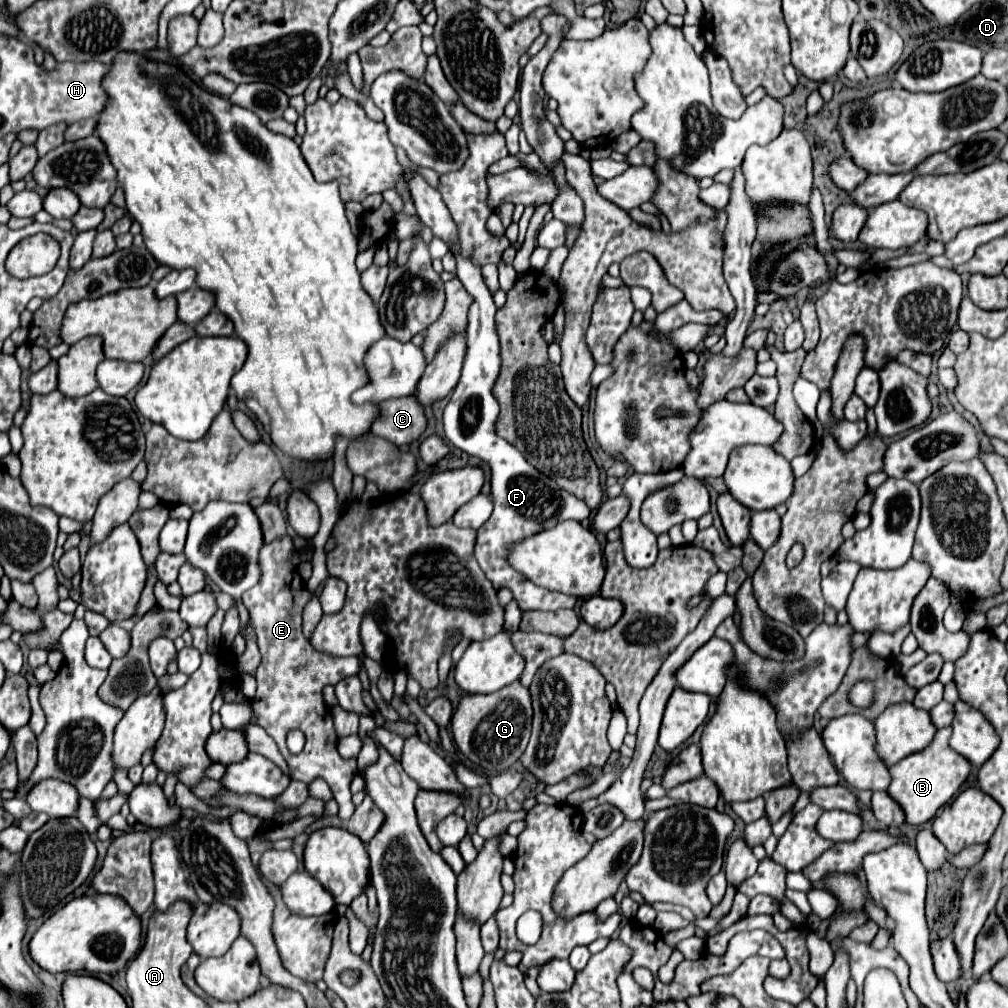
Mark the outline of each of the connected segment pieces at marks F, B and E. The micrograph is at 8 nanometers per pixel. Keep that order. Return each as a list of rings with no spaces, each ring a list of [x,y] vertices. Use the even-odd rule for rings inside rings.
[[[414,174],[408,178],[408,188],[416,206],[418,216],[422,222],[432,230],[436,238],[448,244],[456,258],[456,276],[468,290],[468,294],[474,298],[468,310],[468,354],[466,362],[462,368],[460,382],[444,410],[444,430],[446,438],[450,440],[452,446],[478,456],[484,460],[490,470],[492,470],[492,494],[494,494],[494,514],[490,520],[478,528],[478,538],[474,546],[474,558],[478,560],[480,568],[484,570],[486,578],[492,582],[496,590],[508,588],[514,594],[514,600],[518,602],[522,612],[528,610],[546,610],[546,612],[556,612],[560,608],[574,608],[576,598],[562,594],[562,592],[552,592],[546,588],[538,588],[532,584],[524,574],[514,570],[508,564],[508,548],[524,538],[530,538],[542,530],[550,530],[556,524],[564,520],[584,520],[590,516],[590,508],[560,488],[552,478],[544,476],[538,472],[534,466],[526,462],[526,458],[510,446],[506,440],[498,438],[494,434],[494,422],[498,418],[498,402],[492,396],[492,386],[498,378],[500,370],[500,360],[498,360],[498,334],[494,330],[494,314],[496,314],[496,304],[492,300],[492,292],[488,290],[484,278],[482,278],[482,268],[472,262],[470,254],[462,254],[460,242],[458,242],[458,226],[454,224],[450,210],[446,208],[440,192],[432,188],[420,174]]]
[[[942,728],[936,732],[934,742],[930,742],[924,750],[906,756],[904,760],[900,760],[890,768],[892,780],[886,792],[900,804],[908,824],[920,826],[930,818],[934,818],[936,810],[944,806],[958,792],[960,784],[970,774],[970,764],[958,752],[950,750],[948,740],[950,740],[950,728]]]
[[[290,536],[274,540],[260,548],[260,580],[246,594],[242,602],[250,612],[252,624],[258,634],[258,648],[262,662],[256,670],[258,690],[252,700],[252,722],[262,726],[268,736],[274,738],[282,756],[286,758],[292,778],[310,784],[316,778],[324,778],[332,788],[340,806],[340,818],[344,822],[354,814],[350,782],[356,776],[356,758],[342,758],[338,754],[338,736],[332,722],[332,712],[324,702],[324,686],[336,686],[346,676],[358,674],[358,658],[338,658],[316,650],[302,634],[302,610],[310,600],[300,574],[288,564],[288,556],[294,544]],[[298,728],[306,734],[306,746],[300,754],[290,754],[286,748],[288,730]]]

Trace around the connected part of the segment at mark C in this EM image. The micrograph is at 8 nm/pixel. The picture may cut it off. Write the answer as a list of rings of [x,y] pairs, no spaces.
[[[414,396],[390,398],[380,402],[382,416],[374,422],[372,434],[390,440],[396,446],[410,444],[426,430],[424,406]]]

